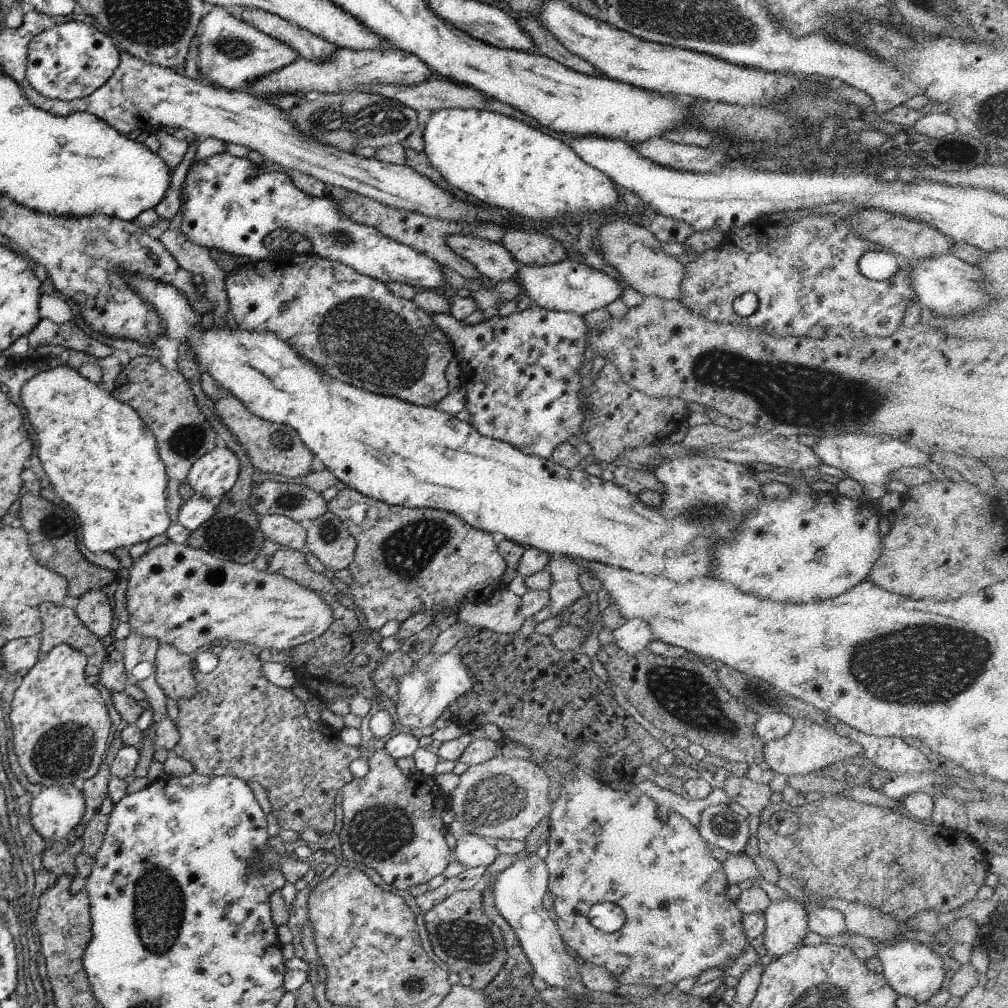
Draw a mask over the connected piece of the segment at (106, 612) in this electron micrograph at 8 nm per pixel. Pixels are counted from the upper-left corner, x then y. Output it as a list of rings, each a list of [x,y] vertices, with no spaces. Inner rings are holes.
[[[88,591],[78,599],[77,617],[98,637],[108,636],[112,630],[114,608],[101,591]]]

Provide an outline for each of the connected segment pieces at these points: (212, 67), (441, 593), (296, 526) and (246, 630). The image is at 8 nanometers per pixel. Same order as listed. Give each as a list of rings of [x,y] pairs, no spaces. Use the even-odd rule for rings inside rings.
[[[214,6],[206,16],[202,16],[197,29],[193,42],[200,80],[212,86],[248,90],[250,81],[273,73],[300,58],[299,52],[288,43],[258,30],[220,6]]]
[[[347,487],[340,491],[338,495],[327,503],[328,510],[335,514],[342,522],[345,523],[349,530],[350,536],[357,540],[357,549],[355,550],[354,560],[347,566],[352,575],[352,583],[349,584],[350,598],[354,600],[355,608],[360,608],[367,622],[368,629],[371,631],[379,631],[386,622],[396,620],[396,622],[404,622],[410,616],[418,614],[418,612],[450,612],[453,610],[458,614],[458,610],[465,604],[480,604],[488,602],[494,591],[504,587],[503,575],[505,574],[506,563],[503,556],[499,553],[499,546],[492,541],[492,536],[486,532],[476,532],[474,528],[470,528],[466,522],[462,522],[460,518],[456,518],[454,514],[448,512],[440,512],[440,510],[432,509],[409,509],[408,507],[389,505],[384,501],[364,496],[361,492]]]
[[[264,515],[260,518],[259,525],[266,539],[286,549],[303,551],[307,544],[307,530],[304,524],[287,516]]]
[[[170,540],[140,555],[129,572],[126,603],[131,632],[174,645],[182,654],[192,656],[198,648],[219,641],[244,642],[276,651],[293,649],[326,632],[334,620],[328,602],[315,590],[305,588],[284,575],[259,571],[250,564],[218,559],[206,549],[195,549]]]

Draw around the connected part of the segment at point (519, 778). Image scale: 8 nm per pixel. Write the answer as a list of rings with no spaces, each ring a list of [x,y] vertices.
[[[497,754],[482,764],[468,767],[459,780],[458,786],[451,792],[451,808],[455,812],[456,826],[469,835],[489,841],[523,841],[536,824],[551,814],[552,806],[548,802],[550,780],[532,762]]]

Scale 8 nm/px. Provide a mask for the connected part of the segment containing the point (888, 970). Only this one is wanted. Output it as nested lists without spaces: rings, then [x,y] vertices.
[[[901,939],[896,943],[880,941],[878,946],[880,956],[877,958],[883,964],[882,974],[899,996],[912,996],[918,1004],[924,1004],[942,989],[942,982],[944,982],[947,973],[942,967],[943,962],[940,956],[928,948],[926,942]]]

